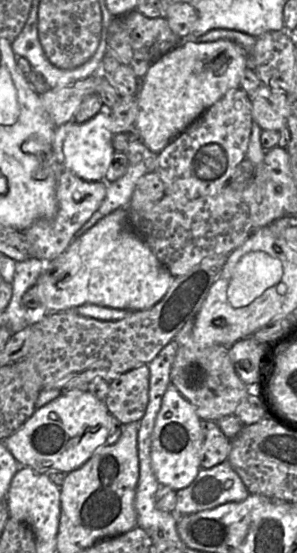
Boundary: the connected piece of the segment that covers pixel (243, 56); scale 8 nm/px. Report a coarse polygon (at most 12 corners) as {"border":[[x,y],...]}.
{"border":[[182,39],[140,78],[135,126],[159,154],[229,90],[248,56]]}

